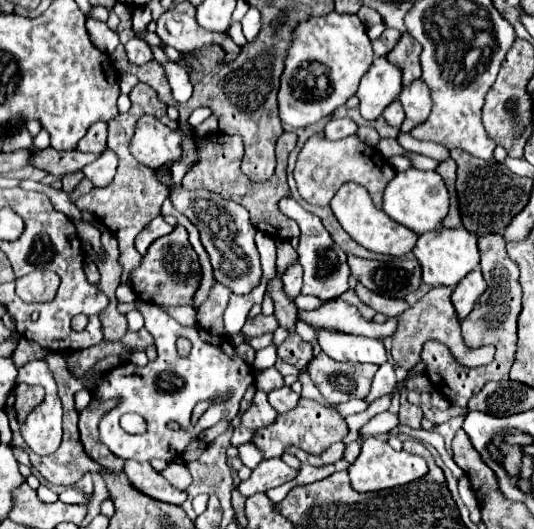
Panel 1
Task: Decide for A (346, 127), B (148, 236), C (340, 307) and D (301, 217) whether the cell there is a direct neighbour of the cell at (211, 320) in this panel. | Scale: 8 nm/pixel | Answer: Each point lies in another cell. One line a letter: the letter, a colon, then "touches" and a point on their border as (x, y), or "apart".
A: apart
B: apart
C: apart
D: apart

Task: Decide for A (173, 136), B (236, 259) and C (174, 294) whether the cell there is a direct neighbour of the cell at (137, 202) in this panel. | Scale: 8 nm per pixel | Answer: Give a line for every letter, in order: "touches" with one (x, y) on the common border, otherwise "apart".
A: touches (134, 131)
B: touches (161, 182)
C: touches (135, 269)

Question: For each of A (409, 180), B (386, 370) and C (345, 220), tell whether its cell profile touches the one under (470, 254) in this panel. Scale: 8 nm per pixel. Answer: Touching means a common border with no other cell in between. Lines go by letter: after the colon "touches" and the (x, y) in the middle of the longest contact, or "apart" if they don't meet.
A: touches (430, 230)
B: apart
C: touches (414, 244)

